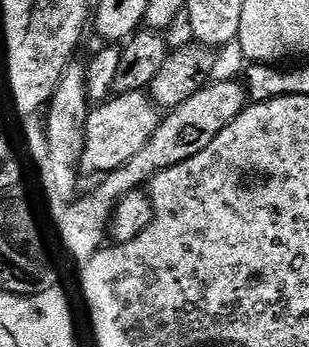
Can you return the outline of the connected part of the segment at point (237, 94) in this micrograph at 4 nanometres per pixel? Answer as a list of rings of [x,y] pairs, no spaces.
[[[215,79],[207,84],[200,94],[192,94],[188,102],[179,108],[167,111],[161,119],[156,134],[148,138],[144,150],[136,154],[124,166],[114,172],[105,173],[103,184],[94,188],[91,196],[86,196],[82,201],[71,203],[68,211],[60,224],[60,240],[66,248],[79,260],[79,265],[89,263],[94,255],[107,247],[107,238],[112,232],[112,217],[115,209],[123,197],[130,192],[137,192],[143,186],[155,179],[159,172],[168,170],[180,162],[188,162],[188,158],[196,158],[200,150],[208,150],[212,142],[222,135],[222,131],[239,116],[248,106],[248,89],[245,83],[234,80]]]

